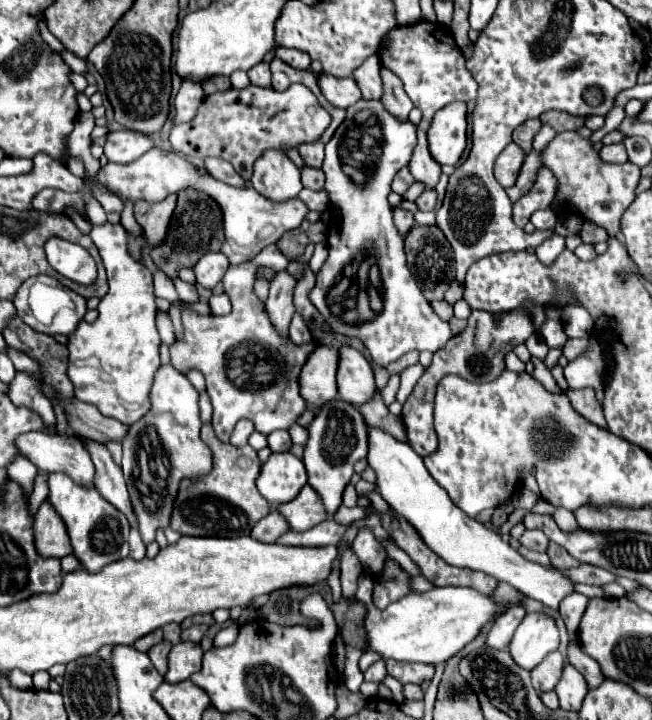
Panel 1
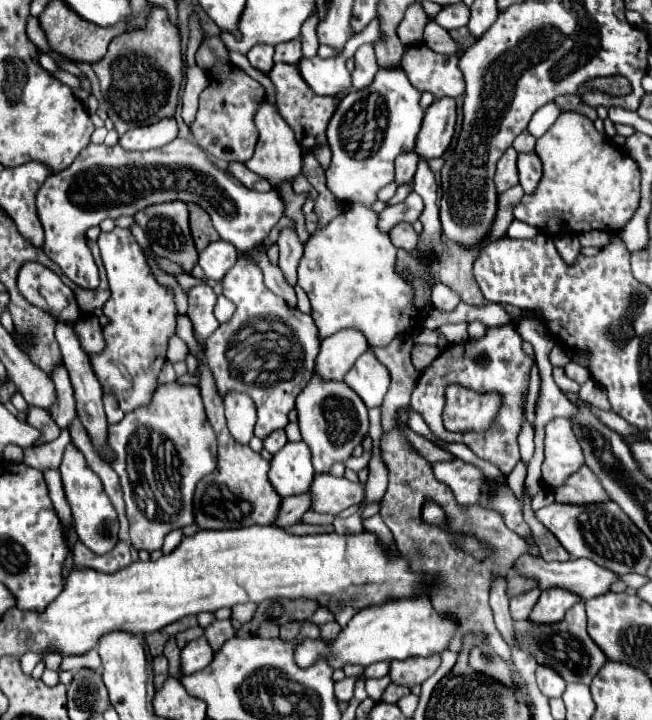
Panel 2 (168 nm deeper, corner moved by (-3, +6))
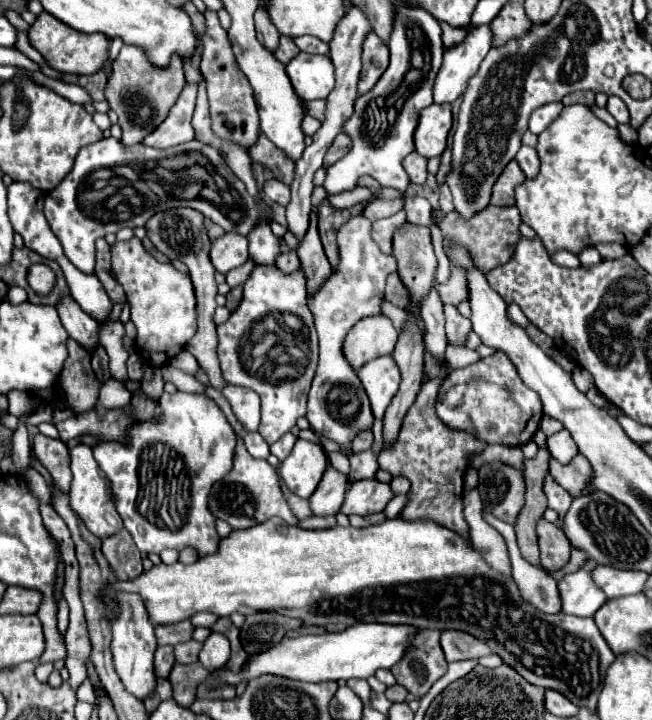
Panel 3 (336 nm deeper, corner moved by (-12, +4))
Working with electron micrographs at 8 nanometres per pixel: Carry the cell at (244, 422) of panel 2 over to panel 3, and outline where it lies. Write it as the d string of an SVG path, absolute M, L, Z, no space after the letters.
M228 385L222 393L228 399L228 403L230 403L236 419L242 423L242 427L250 433L258 431L258 425L260 425L260 397L252 389L234 387L234 385Z

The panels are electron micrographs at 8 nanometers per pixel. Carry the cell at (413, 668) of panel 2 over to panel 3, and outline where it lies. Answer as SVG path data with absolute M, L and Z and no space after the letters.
M422 629L404 659L400 659L400 663L396 663L390 671L394 673L398 685L406 687L410 695L420 699L446 673L446 669L448 661L444 659L440 647L440 631Z

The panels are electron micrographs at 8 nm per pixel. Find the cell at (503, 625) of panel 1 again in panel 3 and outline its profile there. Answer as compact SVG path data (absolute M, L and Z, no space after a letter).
M484 513L484 519L506 539L508 551L510 551L510 561L512 561L512 577L520 589L520 597L526 603L532 603L542 613L558 613L560 611L560 595L556 581L546 575L542 569L530 565L520 557L518 545L516 545L516 535L514 527Z

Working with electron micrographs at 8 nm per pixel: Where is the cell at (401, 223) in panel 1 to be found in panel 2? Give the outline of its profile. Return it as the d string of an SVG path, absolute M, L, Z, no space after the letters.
M399 223L395 225L391 231L389 231L389 237L391 237L391 243L397 247L397 249L405 249L407 253L413 253L415 251L415 229L411 223Z

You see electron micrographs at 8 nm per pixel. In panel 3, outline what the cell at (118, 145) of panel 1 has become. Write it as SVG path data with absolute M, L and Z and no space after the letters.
M186 83L176 105L172 107L172 113L166 117L166 121L160 123L150 135L142 139L146 147L154 149L168 149L180 143L186 143L194 139L194 127L192 127L192 111L196 105L196 83Z

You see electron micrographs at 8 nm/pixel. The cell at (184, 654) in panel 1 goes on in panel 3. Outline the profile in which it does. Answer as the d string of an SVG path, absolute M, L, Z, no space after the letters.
M212 633L206 641L204 647L198 655L198 661L202 663L204 669L208 671L216 671L220 669L230 657L230 643L222 633Z

